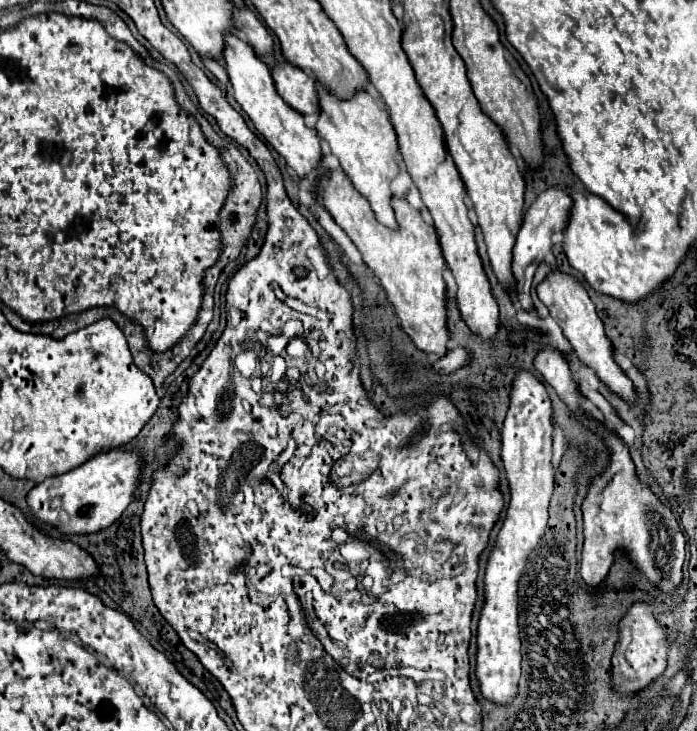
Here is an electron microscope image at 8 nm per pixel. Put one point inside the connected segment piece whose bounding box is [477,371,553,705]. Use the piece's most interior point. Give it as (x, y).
(527, 430)

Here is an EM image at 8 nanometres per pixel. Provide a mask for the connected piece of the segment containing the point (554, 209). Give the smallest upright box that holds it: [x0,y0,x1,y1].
[511,187,571,311]

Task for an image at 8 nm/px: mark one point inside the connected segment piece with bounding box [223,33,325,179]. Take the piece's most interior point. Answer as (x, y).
(283, 128)

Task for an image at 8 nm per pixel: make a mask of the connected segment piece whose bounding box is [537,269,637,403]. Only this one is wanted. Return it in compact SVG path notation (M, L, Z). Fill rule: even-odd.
M553 269L539 285L537 285L537 297L547 305L551 317L559 323L559 327L563 329L563 335L569 339L569 343L573 345L577 357L591 369L595 369L597 377L609 387L613 389L617 395L621 395L627 403L635 403L637 395L633 391L633 383L629 381L629 377L625 377L625 373L619 369L619 365L613 361L611 351L613 345L605 335L605 327L601 323L601 319L597 317L595 305L591 303L587 291L583 289L581 281L559 271Z

